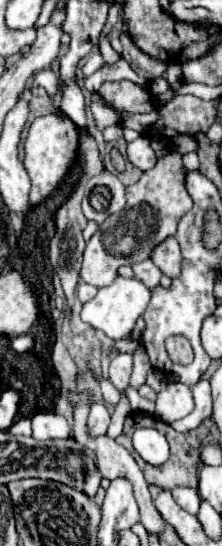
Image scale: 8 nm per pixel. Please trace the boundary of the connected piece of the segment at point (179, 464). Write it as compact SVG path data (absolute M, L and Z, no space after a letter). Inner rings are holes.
M131 413L131 415L127 417L127 421L125 421L125 429L123 429L123 433L117 437L117 443L123 445L123 447L137 459L137 465L139 465L139 469L143 471L143 475L145 475L145 479L147 479L149 485L157 485L157 487L161 487L161 489L173 489L173 487L177 487L177 485L197 487L197 465L199 465L199 451L197 451L197 449L199 449L201 441L199 441L199 437L197 437L195 431L189 431L189 433L177 433L177 431L171 429L167 423L163 423L163 421L159 421L159 419L151 417L151 415ZM133 427L155 427L157 431L165 433L165 437L167 437L167 441L169 441L169 445L171 445L171 457L167 459L165 465L151 467L149 463L145 463L145 461L135 453L135 449L133 449L133 445L131 445L131 433L133 433Z

